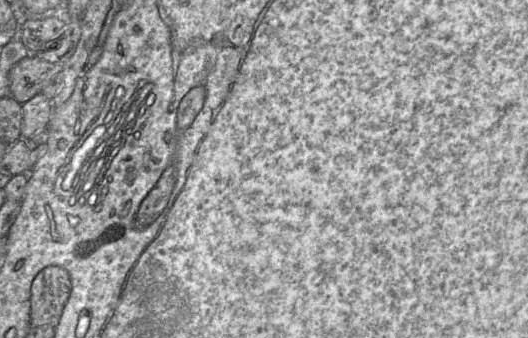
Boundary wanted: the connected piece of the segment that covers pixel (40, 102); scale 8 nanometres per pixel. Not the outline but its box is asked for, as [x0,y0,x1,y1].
[22,92,53,140]

